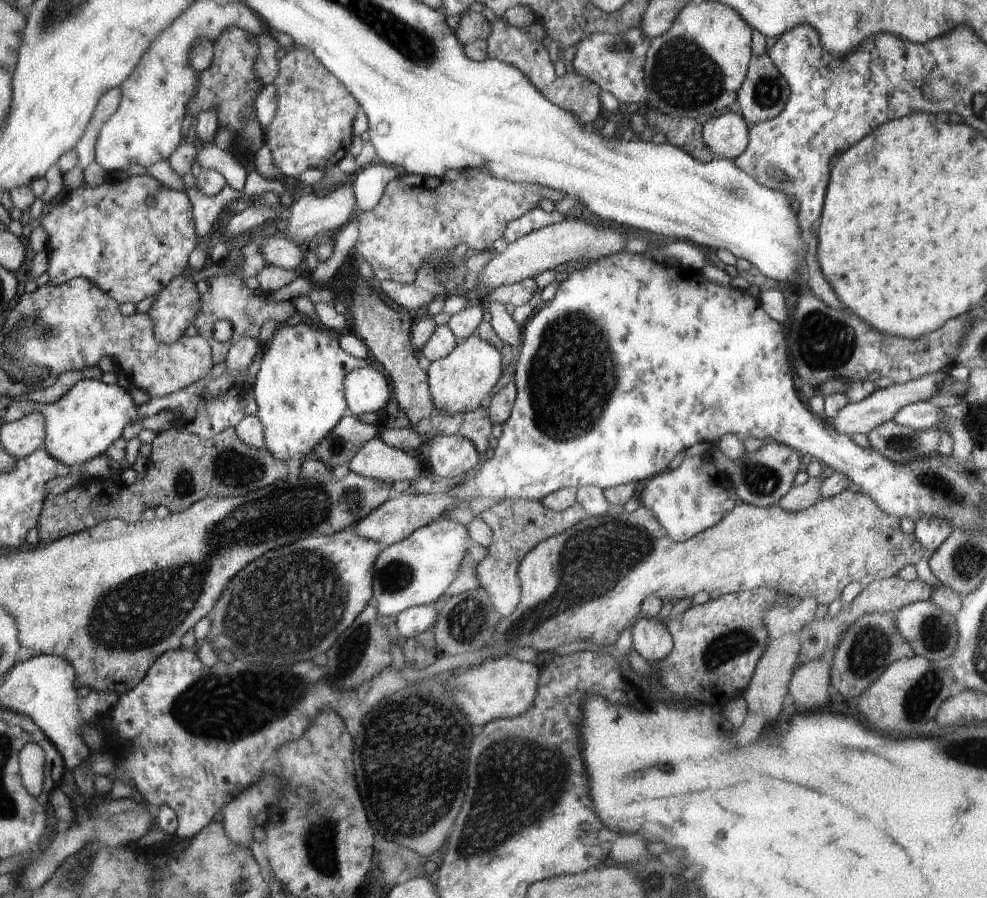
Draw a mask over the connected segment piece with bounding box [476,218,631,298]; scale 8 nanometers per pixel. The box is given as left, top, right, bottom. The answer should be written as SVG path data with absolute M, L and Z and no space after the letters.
M564 219L560 223L532 232L508 244L505 252L490 260L488 265L478 274L476 290L481 298L489 291L499 287L514 285L525 279L536 279L539 274L550 269L569 267L578 261L596 260L622 252L625 242L630 239L622 230L612 228L594 228L592 224L580 220Z

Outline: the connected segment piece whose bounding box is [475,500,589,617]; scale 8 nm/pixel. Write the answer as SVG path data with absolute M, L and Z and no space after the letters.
M518 500L494 502L480 514L480 517L493 533L493 540L492 545L488 546L486 557L477 564L475 576L479 588L487 593L498 615L508 617L516 610L521 598L517 571L526 554L540 542L564 533L589 515L577 503L570 509L558 513L545 508L540 501Z

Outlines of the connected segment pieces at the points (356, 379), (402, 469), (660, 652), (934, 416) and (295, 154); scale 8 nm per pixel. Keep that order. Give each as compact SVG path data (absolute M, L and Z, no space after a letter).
M371 366L356 368L346 374L343 392L349 413L354 417L369 413L380 413L384 417L390 388L384 376Z
M380 438L364 444L347 466L352 473L384 483L416 481L428 469L426 462L420 462L414 454L388 446Z
M638 619L632 630L634 651L655 665L672 653L673 641L666 626L654 619Z
M919 401L902 407L892 421L909 430L924 431L942 425L943 414L946 414L943 408L933 406L928 401Z
M306 48L287 50L286 56L278 60L278 73L272 82L276 88L276 115L265 129L265 146L272 153L274 164L284 178L298 178L309 168L334 167L348 154L352 141L352 124L358 112L358 102L348 90Z

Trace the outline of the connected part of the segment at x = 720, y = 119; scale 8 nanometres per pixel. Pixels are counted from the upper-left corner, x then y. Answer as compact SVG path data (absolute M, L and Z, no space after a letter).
M736 108L714 114L702 126L702 141L718 158L734 161L746 151L749 128Z

